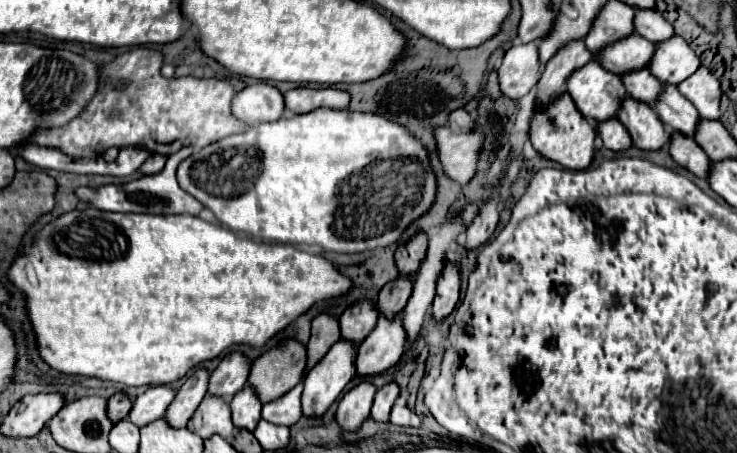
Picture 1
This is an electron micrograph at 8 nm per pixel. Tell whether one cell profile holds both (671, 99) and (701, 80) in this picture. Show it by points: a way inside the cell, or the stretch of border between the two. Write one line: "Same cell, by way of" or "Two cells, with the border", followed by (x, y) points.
Two cells, with the border (677, 86), (678, 91), (698, 110), (701, 118)

